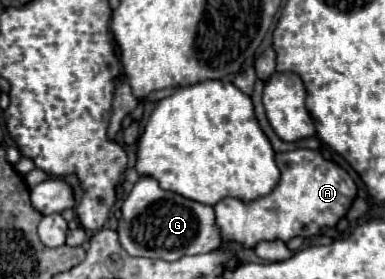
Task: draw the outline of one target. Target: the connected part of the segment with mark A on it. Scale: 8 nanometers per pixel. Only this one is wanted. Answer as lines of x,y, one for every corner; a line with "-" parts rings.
295,149
275,155
281,179
277,187
251,203
241,203
239,199
221,199
215,209
215,223
221,231
223,241
233,241
241,247
253,249
261,241
289,241
295,235
311,237
323,227
337,225
341,217
347,215
357,187
349,173
339,165
327,161
319,151

